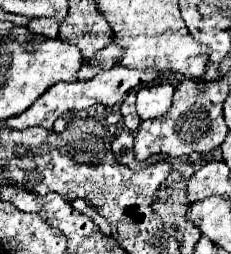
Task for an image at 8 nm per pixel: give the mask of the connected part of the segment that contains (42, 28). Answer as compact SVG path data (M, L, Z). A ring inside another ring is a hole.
M49 18L29 20L27 22L27 28L33 34L41 34L41 36L47 36L47 38L57 38L59 36L59 24L55 20L49 20Z

